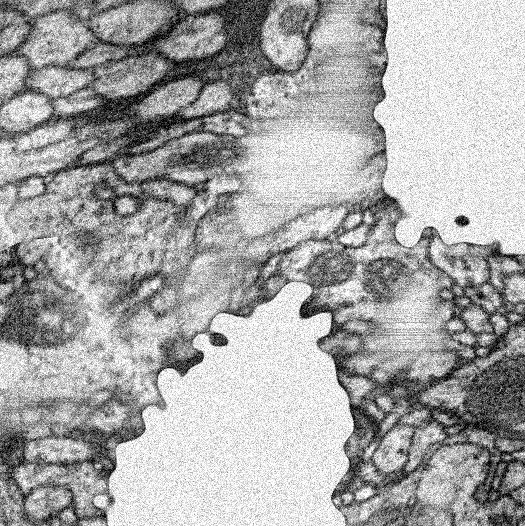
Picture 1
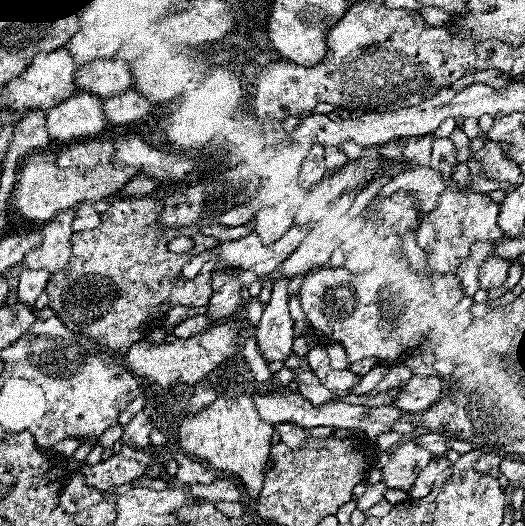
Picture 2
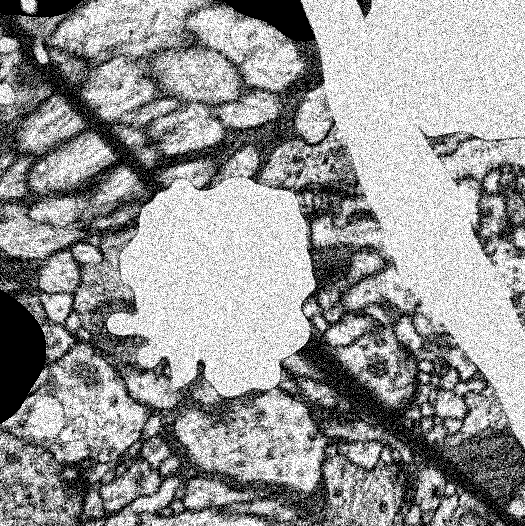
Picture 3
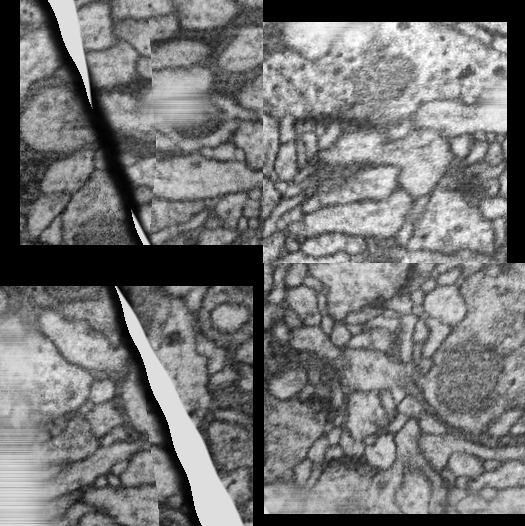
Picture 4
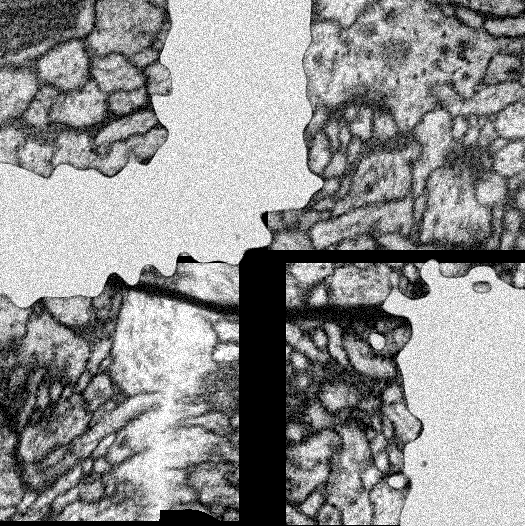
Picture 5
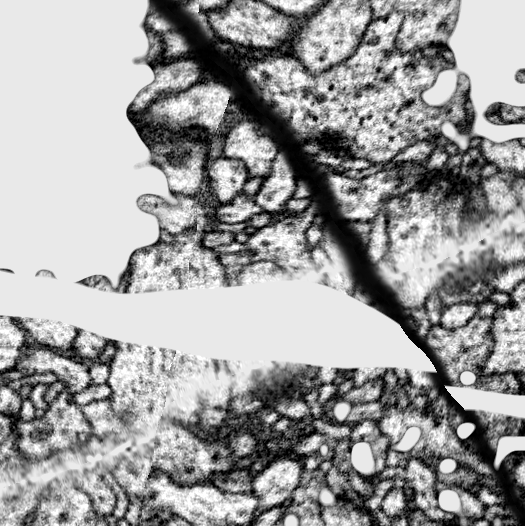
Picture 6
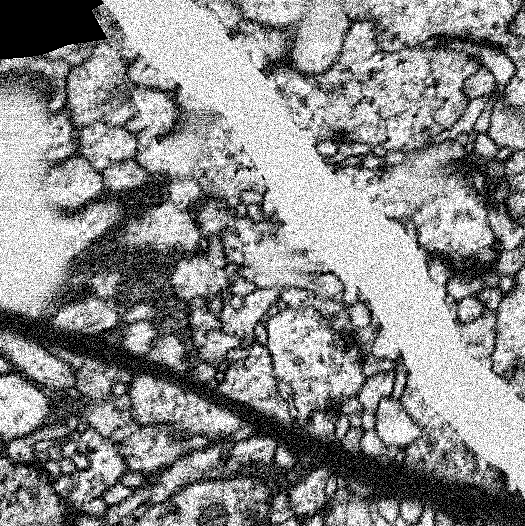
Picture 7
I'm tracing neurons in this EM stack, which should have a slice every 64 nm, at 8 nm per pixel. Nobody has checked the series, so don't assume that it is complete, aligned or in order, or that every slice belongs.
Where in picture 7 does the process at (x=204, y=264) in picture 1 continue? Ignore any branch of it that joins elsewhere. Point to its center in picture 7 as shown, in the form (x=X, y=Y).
(x=219, y=344)

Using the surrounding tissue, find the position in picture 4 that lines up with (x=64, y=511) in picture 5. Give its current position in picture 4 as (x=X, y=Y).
(x=72, y=518)

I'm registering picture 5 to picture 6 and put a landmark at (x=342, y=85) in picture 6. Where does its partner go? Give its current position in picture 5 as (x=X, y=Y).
(x=377, y=34)

